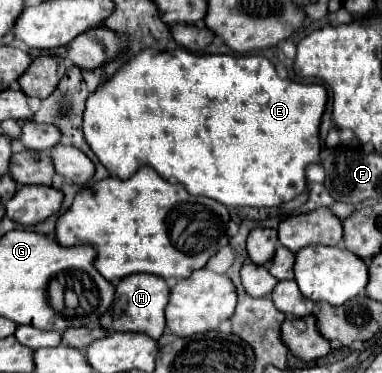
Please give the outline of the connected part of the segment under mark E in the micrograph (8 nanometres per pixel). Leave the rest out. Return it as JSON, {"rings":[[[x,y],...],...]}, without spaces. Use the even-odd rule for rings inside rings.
{"rings":[[[145,49],[127,61],[107,83],[103,83],[87,99],[87,109],[83,113],[83,133],[99,161],[119,179],[129,179],[139,167],[153,167],[163,179],[177,179],[191,191],[191,195],[211,197],[227,207],[277,207],[301,195],[307,187],[307,167],[319,161],[321,143],[319,143],[319,125],[321,115],[327,105],[327,91],[323,85],[301,85],[291,79],[281,79],[275,73],[275,67],[269,59],[261,55],[199,55],[187,49],[175,51],[151,51]]]}

